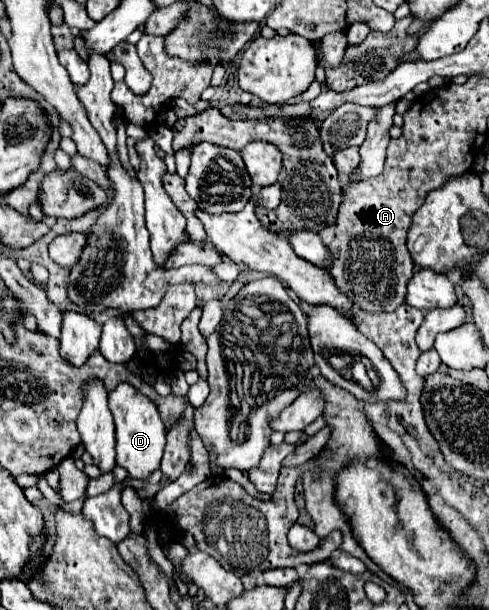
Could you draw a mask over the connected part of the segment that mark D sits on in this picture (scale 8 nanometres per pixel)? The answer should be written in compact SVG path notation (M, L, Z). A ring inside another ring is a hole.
M120 382L116 390L110 392L108 404L116 424L116 462L124 466L132 478L148 478L158 466L166 444L166 430L158 412L158 406L144 396L140 390L132 388L128 382Z

